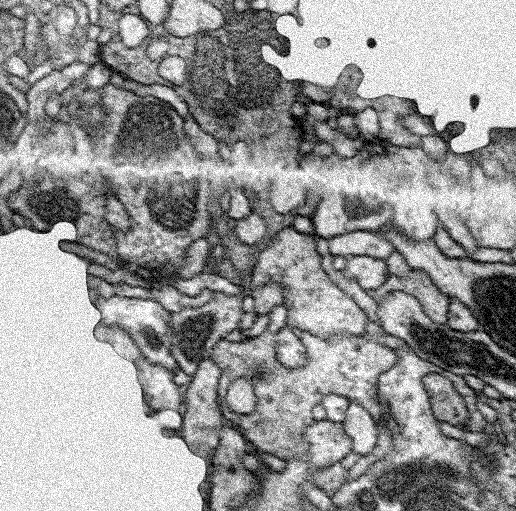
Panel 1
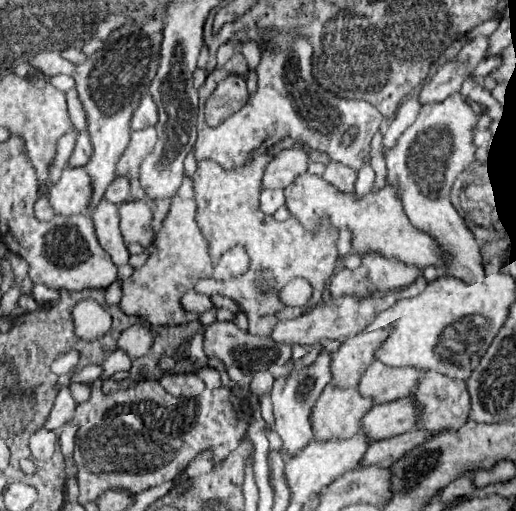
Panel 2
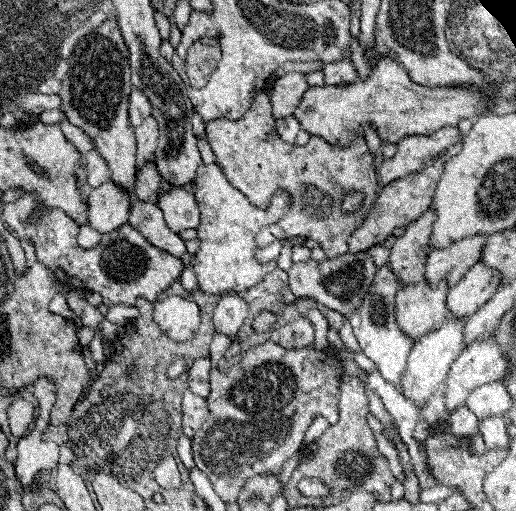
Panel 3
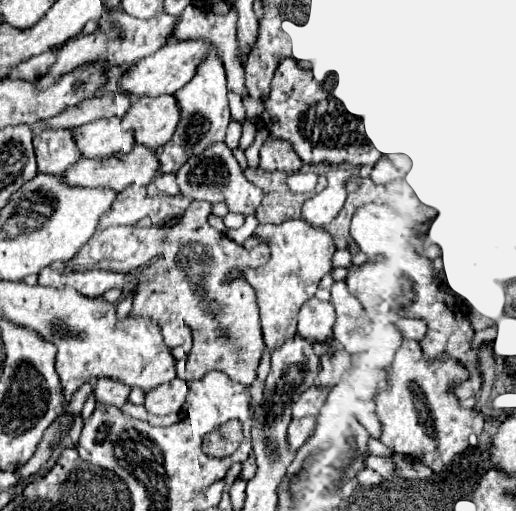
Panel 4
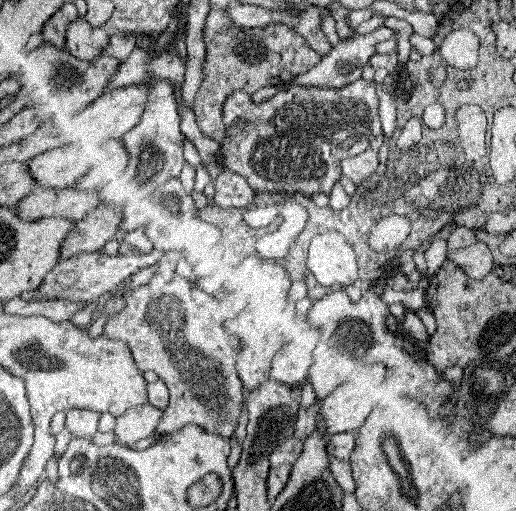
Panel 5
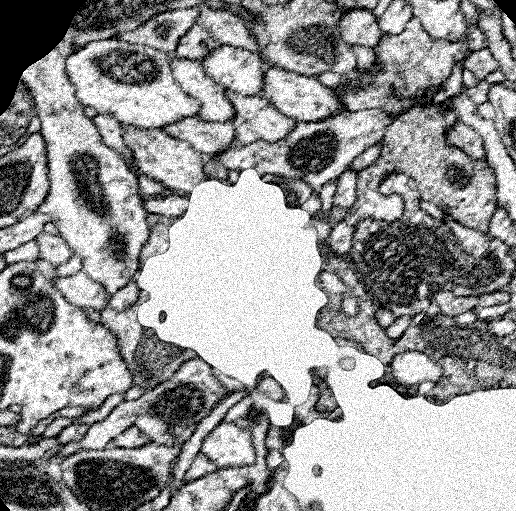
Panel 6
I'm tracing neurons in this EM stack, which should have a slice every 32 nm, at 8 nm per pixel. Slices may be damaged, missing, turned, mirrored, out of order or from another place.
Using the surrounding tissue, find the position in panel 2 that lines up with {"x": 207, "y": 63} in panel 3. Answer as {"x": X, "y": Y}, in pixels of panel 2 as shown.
{"x": 228, "y": 105}

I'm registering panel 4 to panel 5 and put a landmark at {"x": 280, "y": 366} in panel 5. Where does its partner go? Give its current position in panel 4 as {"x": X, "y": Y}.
{"x": 304, "y": 319}

